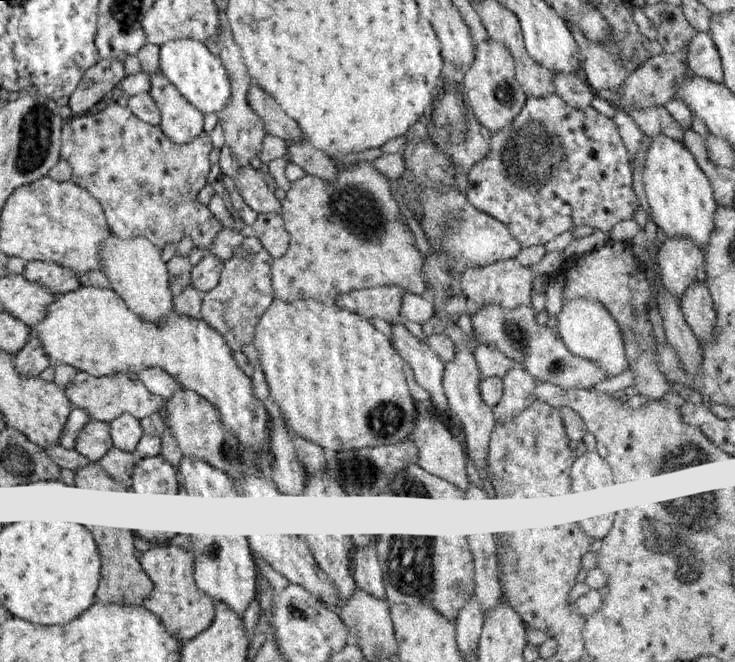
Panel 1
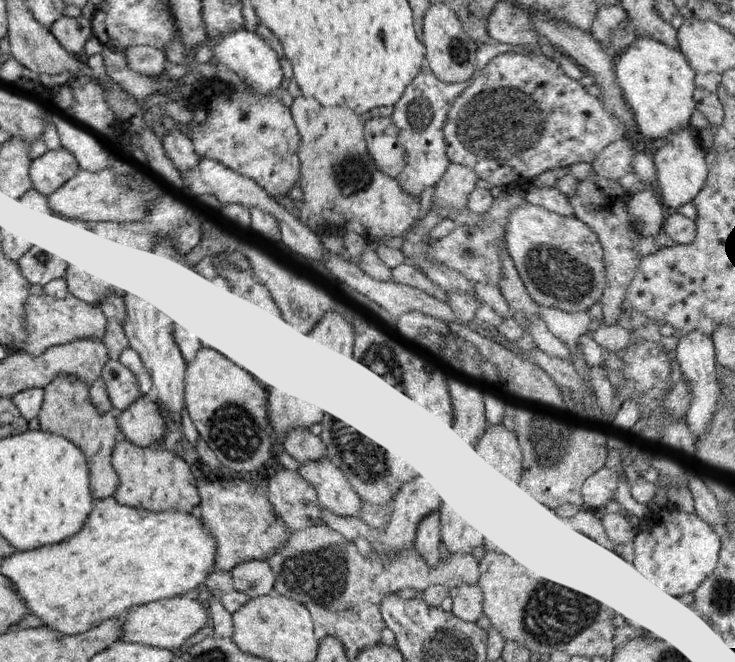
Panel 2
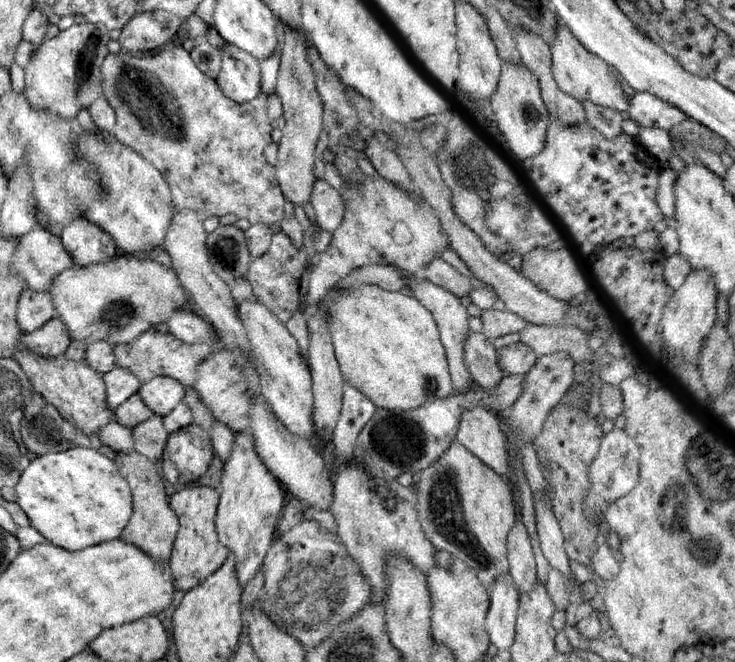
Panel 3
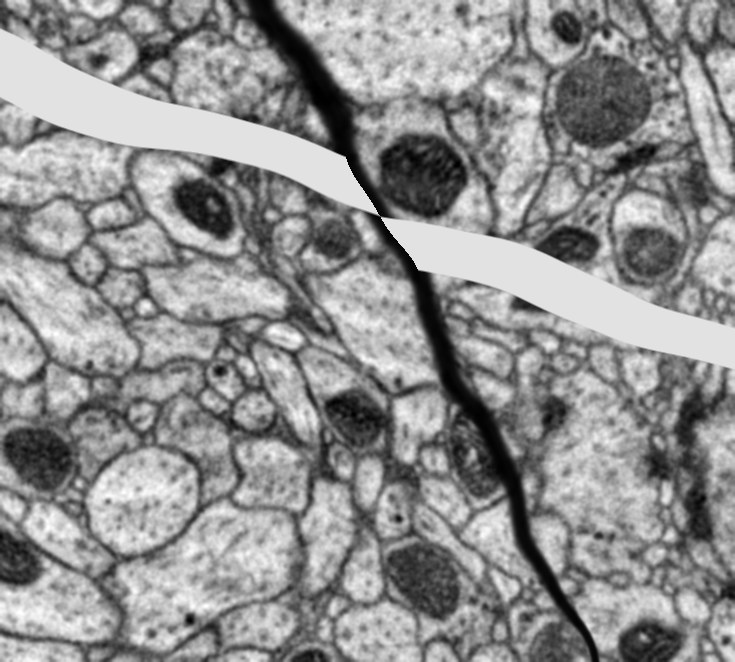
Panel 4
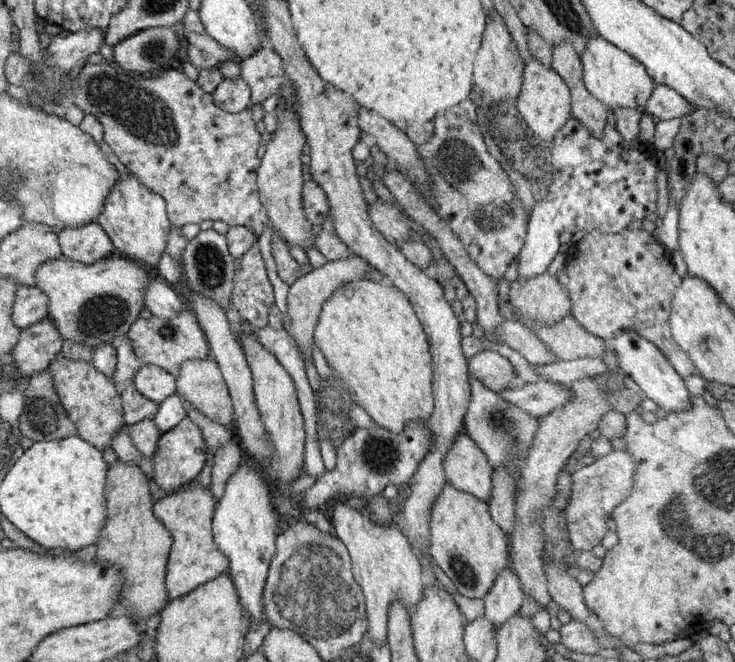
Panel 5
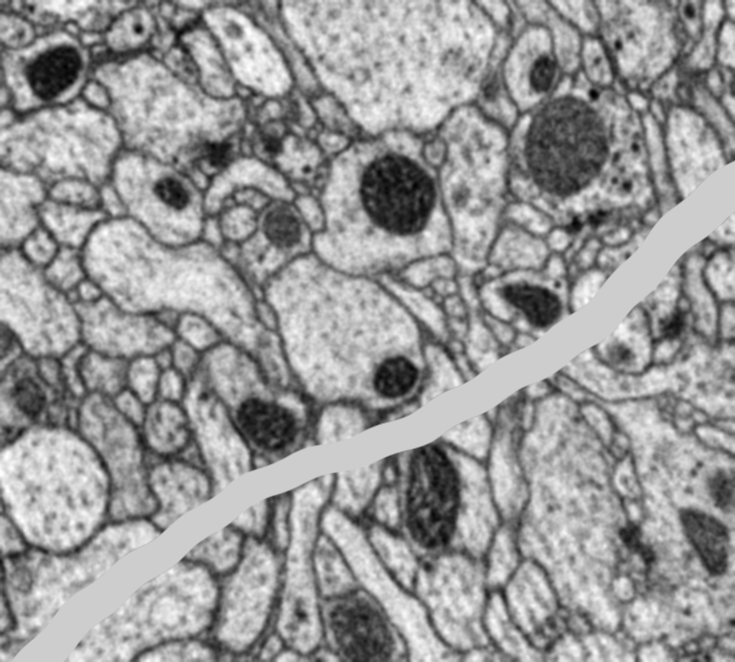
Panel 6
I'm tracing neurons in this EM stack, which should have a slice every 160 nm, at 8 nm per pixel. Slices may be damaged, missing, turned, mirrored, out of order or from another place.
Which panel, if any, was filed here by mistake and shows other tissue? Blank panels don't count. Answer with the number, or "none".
none

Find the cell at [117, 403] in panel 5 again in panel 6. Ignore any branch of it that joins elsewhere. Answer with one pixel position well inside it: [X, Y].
[14, 292]

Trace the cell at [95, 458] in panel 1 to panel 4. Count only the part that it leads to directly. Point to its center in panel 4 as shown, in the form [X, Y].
[184, 375]

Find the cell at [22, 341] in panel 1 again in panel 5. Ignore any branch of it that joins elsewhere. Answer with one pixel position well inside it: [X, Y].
[32, 307]

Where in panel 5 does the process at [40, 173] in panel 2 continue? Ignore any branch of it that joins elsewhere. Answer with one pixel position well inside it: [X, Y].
[91, 243]

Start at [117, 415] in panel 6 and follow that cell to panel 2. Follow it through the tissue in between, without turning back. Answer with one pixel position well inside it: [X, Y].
[67, 409]

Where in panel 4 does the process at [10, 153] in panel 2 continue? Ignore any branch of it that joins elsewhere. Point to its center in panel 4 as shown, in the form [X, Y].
[54, 230]

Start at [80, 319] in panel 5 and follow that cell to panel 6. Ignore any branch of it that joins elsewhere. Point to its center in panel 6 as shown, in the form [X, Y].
[142, 276]

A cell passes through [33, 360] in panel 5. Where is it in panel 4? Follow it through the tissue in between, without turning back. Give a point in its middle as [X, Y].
[122, 286]

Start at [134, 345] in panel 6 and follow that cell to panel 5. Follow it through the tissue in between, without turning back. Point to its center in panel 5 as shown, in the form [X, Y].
[166, 343]

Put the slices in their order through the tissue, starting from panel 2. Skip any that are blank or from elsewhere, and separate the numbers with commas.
2, 4, 6, 1, 3, 5

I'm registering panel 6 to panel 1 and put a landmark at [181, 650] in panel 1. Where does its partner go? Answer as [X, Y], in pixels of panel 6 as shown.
[204, 603]

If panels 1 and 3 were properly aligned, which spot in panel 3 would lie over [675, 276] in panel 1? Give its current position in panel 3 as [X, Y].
[695, 289]

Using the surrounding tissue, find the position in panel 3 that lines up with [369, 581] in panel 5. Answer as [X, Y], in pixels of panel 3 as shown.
[368, 578]

